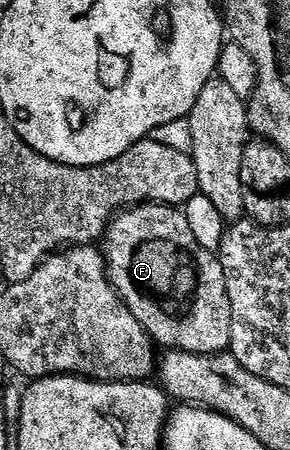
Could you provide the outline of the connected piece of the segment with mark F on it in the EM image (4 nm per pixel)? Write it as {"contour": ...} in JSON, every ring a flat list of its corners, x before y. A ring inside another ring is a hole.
{"contour":[[135,205,121,210,105,230,103,249,107,254,109,282,131,315,139,319,141,326,160,348,162,345,162,350,195,355,211,355,228,350,233,316,225,290,223,267,214,254,195,243,195,235,191,235,191,227,187,227,187,219,180,208,171,205]]}

